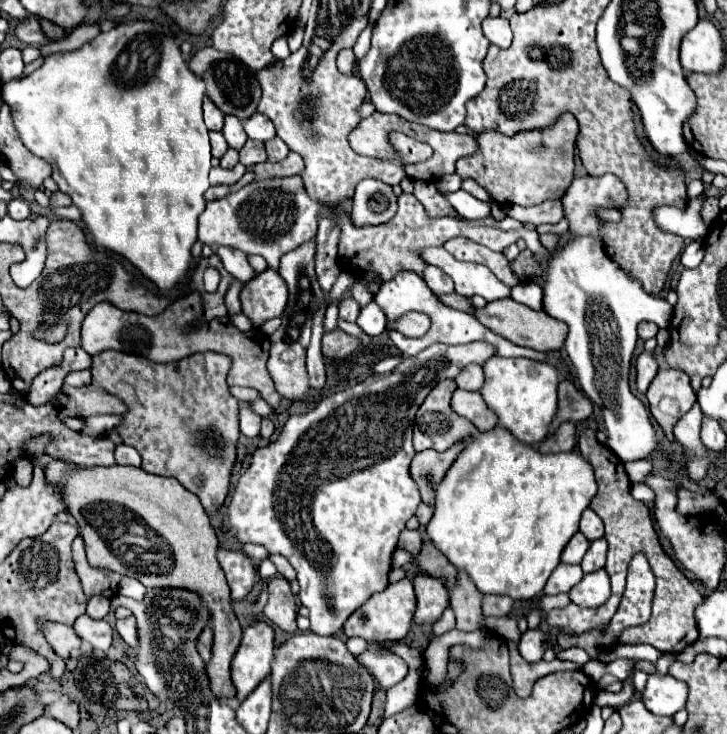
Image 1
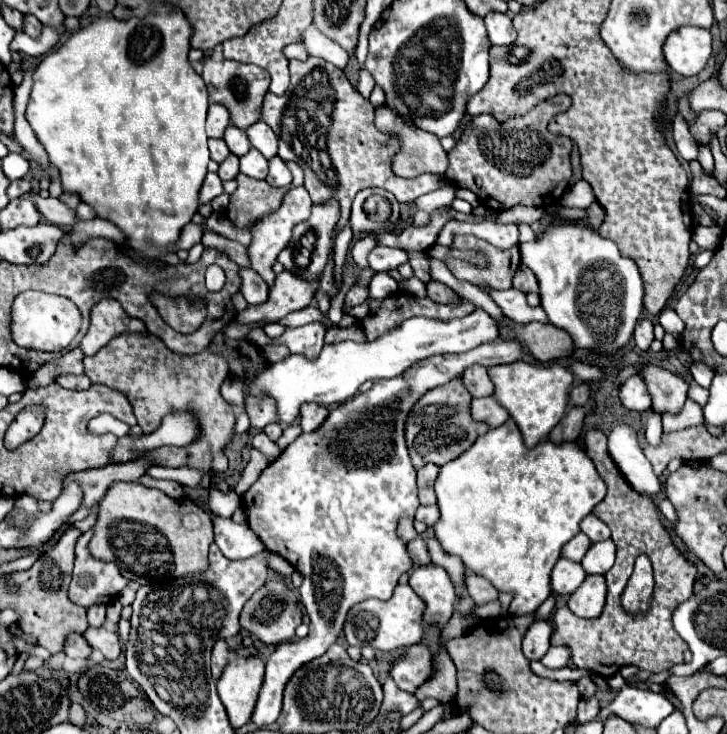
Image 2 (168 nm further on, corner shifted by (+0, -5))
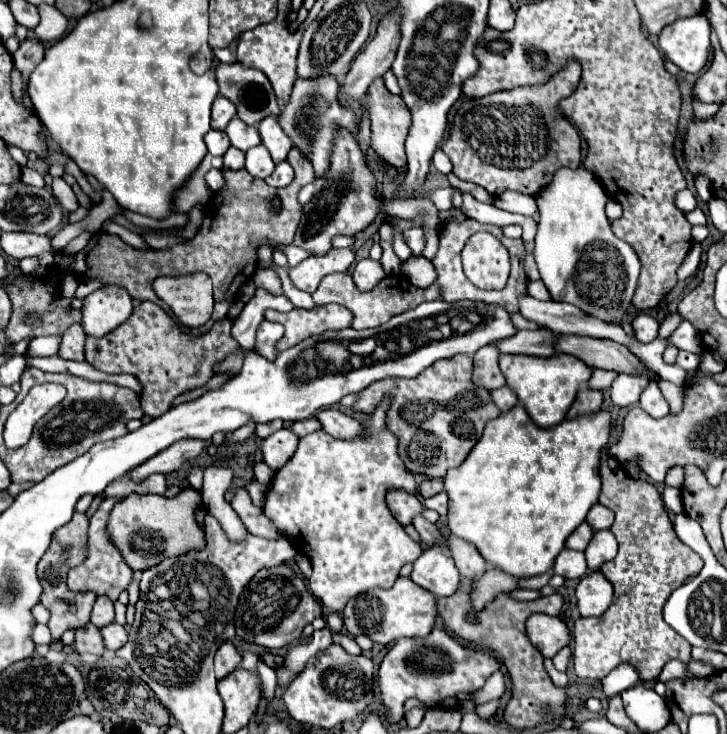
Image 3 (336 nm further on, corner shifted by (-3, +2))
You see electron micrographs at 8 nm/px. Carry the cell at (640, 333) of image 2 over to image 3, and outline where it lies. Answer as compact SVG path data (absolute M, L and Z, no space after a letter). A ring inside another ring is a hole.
M638 314L634 320L632 320L632 330L634 330L634 336L636 340L640 342L652 342L656 336L658 336L658 320L652 318L650 314Z

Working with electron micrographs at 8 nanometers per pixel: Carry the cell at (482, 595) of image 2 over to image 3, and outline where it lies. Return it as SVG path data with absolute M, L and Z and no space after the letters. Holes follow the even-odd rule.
M448 534L446 546L448 546L462 578L478 580L486 572L486 560L480 556L480 552L476 552L474 544L468 544L466 540L460 540L458 536Z

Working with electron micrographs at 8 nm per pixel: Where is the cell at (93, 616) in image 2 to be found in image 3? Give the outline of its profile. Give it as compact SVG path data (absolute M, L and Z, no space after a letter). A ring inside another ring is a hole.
M98 596L96 602L94 602L90 622L98 628L104 628L104 626L112 624L114 622L114 604L112 604L112 600L108 600L106 596Z

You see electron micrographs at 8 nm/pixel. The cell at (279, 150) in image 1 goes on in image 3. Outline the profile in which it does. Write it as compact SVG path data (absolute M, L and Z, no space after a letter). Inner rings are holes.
M284 160L284 162L278 164L276 170L266 178L266 182L268 182L270 186L274 186L274 188L284 188L284 186L288 186L288 184L292 182L292 178L294 178L294 170L292 170L292 166Z

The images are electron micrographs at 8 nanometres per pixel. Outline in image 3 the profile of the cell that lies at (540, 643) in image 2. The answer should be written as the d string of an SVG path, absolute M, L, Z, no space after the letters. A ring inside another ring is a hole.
M532 614L526 622L526 632L530 642L542 652L544 658L554 658L554 654L568 646L572 638L568 626L560 618L548 614Z

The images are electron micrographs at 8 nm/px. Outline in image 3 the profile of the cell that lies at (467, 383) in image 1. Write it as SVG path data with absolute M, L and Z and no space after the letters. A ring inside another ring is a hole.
M484 346L474 354L474 382L478 386L496 390L506 384L506 378L498 368L498 356L500 350L496 346Z

